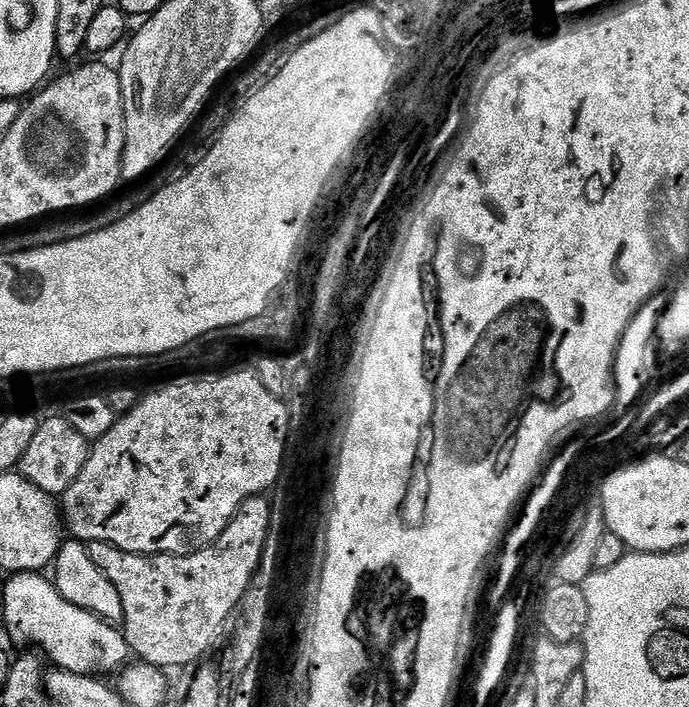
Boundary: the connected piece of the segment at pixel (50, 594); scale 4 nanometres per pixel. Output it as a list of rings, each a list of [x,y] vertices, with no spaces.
[[[18,572],[7,577],[8,581],[4,584],[4,624],[8,627],[8,636],[16,644],[33,644],[36,649],[39,650],[49,661],[53,660],[55,667],[61,672],[73,672],[79,676],[95,676],[104,678],[107,677],[107,672],[113,672],[113,674],[119,673],[121,669],[129,663],[130,653],[128,650],[128,643],[124,637],[123,631],[117,625],[109,624],[108,621],[103,620],[101,616],[96,616],[90,610],[82,610],[78,606],[74,606],[74,602],[66,602],[66,598],[62,598],[62,594],[56,589],[55,583],[51,579],[48,580],[46,575],[40,572]]]

